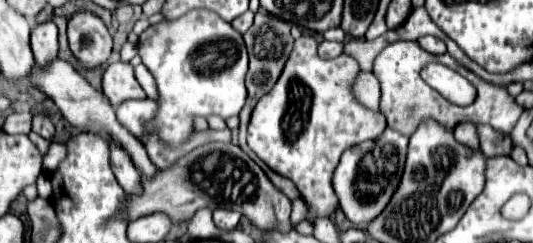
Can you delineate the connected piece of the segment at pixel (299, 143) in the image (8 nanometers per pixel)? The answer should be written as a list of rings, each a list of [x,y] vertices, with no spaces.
[[[310,35],[294,41],[284,73],[274,89],[258,101],[248,125],[248,147],[272,171],[288,177],[296,185],[308,205],[306,219],[310,223],[320,217],[330,217],[338,209],[332,173],[344,149],[376,139],[386,129],[386,117],[364,109],[352,93],[352,81],[360,73],[358,63],[348,55],[320,59],[316,47],[318,43]]]

